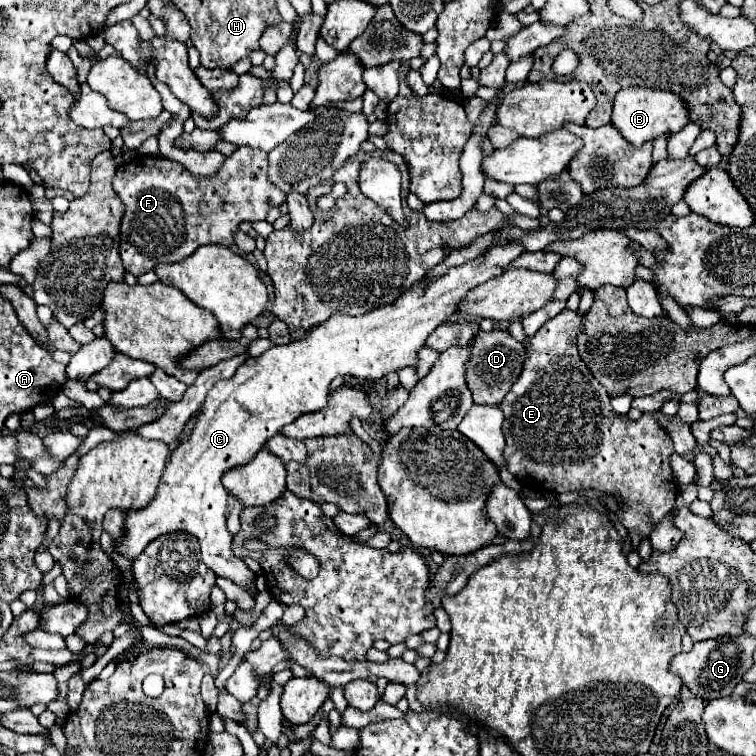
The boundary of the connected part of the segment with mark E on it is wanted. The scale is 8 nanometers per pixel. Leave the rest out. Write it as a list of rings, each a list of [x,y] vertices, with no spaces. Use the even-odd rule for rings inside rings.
[[[565,308],[529,338],[529,354],[523,372],[513,384],[511,392],[499,404],[505,412],[505,468],[517,480],[525,478],[525,482],[535,484],[545,492],[561,494],[573,490],[597,490],[603,494],[619,494],[617,520],[629,530],[633,550],[639,550],[641,542],[651,532],[651,522],[659,522],[671,512],[675,504],[677,484],[669,466],[673,442],[663,432],[663,428],[659,428],[651,412],[643,414],[639,420],[631,420],[629,416],[619,416],[613,412],[605,388],[591,376],[589,368],[579,356],[579,350],[575,348],[575,336],[579,336],[583,330],[583,320],[585,314]]]

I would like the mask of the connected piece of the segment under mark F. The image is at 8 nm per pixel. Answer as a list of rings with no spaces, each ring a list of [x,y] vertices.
[[[239,146],[231,156],[227,156],[223,168],[211,180],[197,180],[181,164],[171,162],[163,156],[137,154],[131,162],[121,164],[115,172],[113,188],[121,198],[121,202],[125,204],[125,216],[121,220],[119,232],[121,260],[125,270],[131,272],[133,276],[141,276],[159,264],[183,260],[203,244],[231,246],[239,222],[265,220],[271,206],[279,206],[285,202],[285,192],[279,192],[279,188],[275,188],[275,184],[267,180],[267,168],[269,168],[267,154],[263,150],[249,146]]]

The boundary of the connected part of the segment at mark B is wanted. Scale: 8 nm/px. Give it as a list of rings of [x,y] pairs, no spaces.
[[[629,86],[629,88],[619,90],[619,94],[615,96],[611,124],[615,124],[619,128],[619,132],[631,144],[639,146],[647,140],[655,140],[663,132],[669,132],[669,134],[679,132],[681,128],[685,128],[691,122],[689,114],[691,112],[687,112],[687,106],[683,104],[683,100],[679,100],[679,96],[675,96],[675,92],[657,90],[657,88]]]

